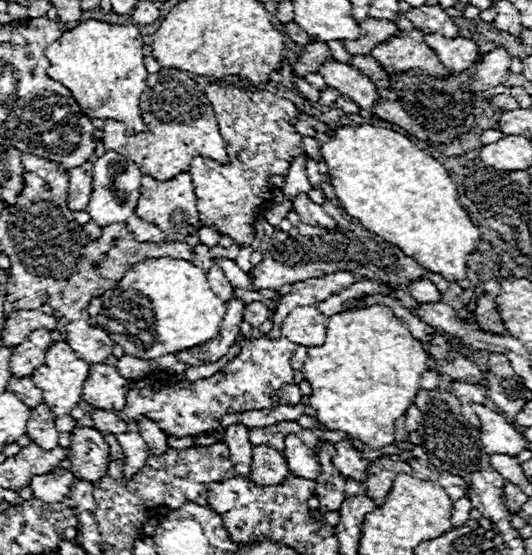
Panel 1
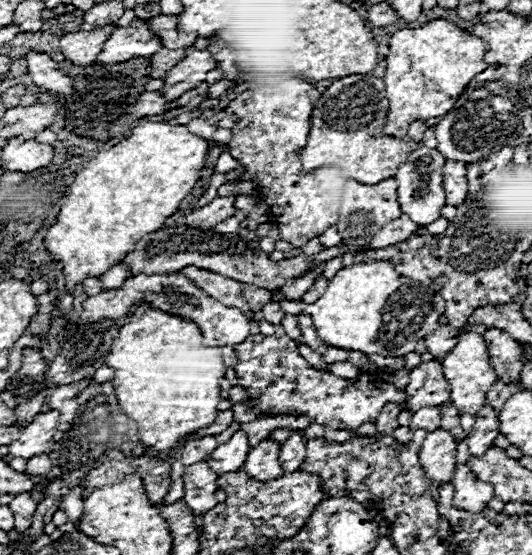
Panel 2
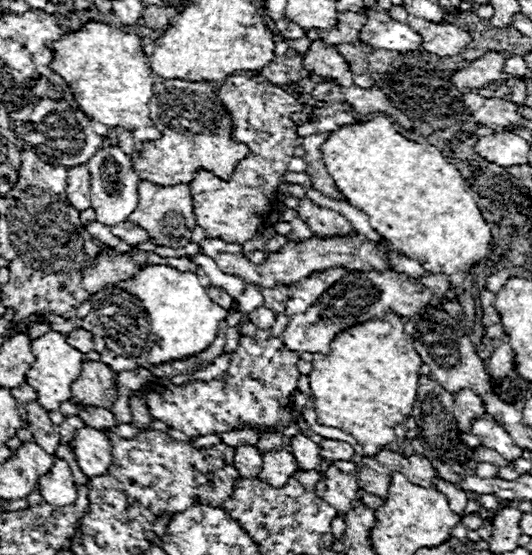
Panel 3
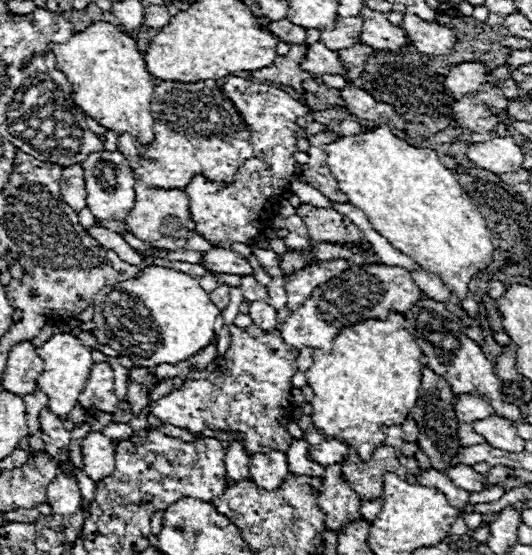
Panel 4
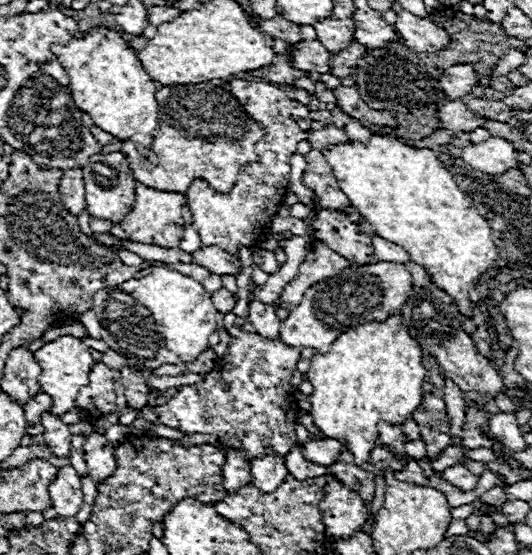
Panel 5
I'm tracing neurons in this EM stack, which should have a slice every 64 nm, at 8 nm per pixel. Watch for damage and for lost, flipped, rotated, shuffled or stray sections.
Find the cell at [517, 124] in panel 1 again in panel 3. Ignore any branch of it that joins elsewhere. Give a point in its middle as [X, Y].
[493, 113]

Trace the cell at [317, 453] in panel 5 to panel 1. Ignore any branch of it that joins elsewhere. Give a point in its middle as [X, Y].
[349, 461]

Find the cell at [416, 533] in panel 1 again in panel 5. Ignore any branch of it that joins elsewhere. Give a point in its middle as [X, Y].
[414, 517]

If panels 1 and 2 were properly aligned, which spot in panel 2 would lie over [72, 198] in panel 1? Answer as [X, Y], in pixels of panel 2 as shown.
[461, 191]

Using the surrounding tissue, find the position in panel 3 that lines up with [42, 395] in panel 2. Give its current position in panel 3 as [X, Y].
[486, 397]

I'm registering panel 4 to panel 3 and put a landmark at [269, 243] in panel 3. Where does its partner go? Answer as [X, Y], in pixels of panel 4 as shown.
[269, 241]

